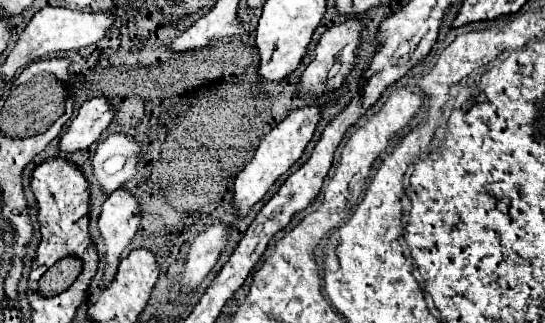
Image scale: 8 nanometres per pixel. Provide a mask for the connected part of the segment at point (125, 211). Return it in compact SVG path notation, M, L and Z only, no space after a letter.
M123 187L115 189L109 199L103 203L103 211L99 217L99 229L107 243L107 255L105 255L105 281L111 283L113 273L117 271L119 255L129 245L129 241L135 237L139 229L139 203L137 199Z

